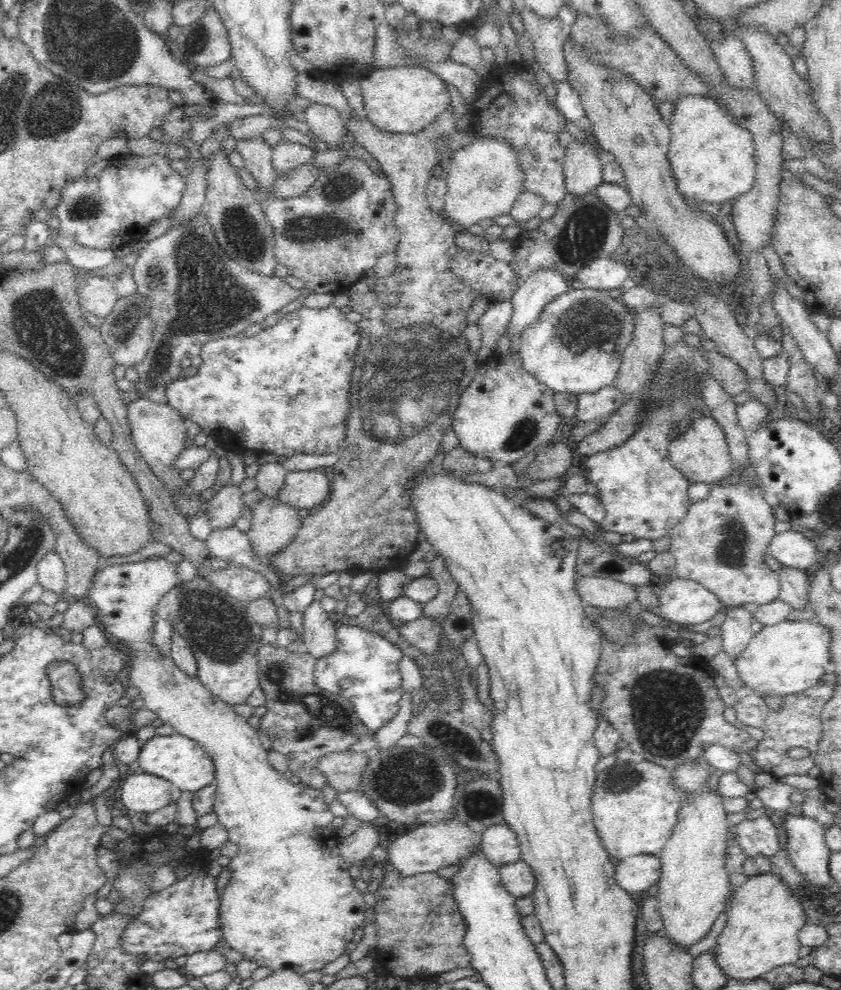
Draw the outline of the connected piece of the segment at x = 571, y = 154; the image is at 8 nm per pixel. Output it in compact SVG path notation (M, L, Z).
M573 139L563 154L566 191L581 196L603 183L603 165L598 158L599 150L588 140Z

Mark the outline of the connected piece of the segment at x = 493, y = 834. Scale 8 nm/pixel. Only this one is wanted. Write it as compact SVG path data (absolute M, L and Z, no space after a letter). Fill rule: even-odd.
M506 824L486 828L481 847L487 859L498 869L504 864L514 864L521 858L517 837Z

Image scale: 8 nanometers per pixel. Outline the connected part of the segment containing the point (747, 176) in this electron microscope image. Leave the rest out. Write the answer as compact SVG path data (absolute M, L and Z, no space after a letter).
M685 96L675 102L669 124L668 159L678 191L691 203L734 202L752 186L756 172L754 137L712 97Z

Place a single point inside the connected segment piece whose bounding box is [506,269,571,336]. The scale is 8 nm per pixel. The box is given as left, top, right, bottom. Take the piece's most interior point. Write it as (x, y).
(541, 288)

